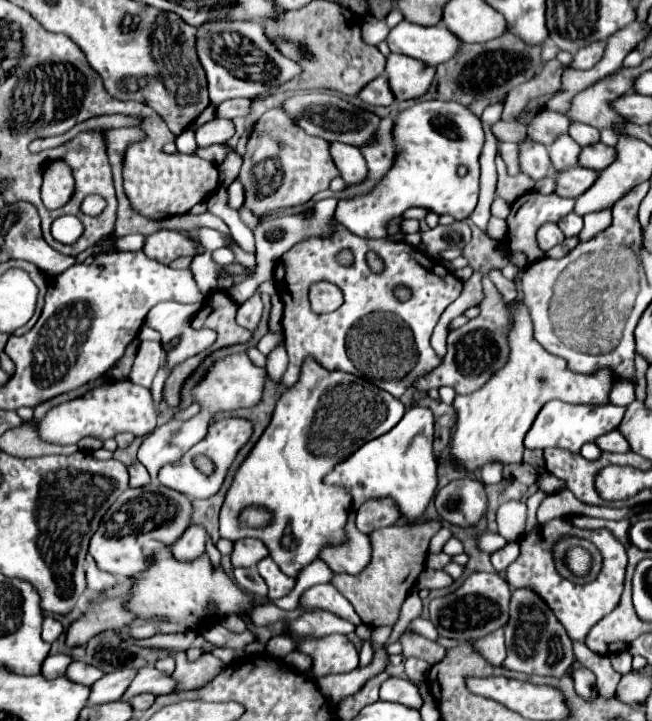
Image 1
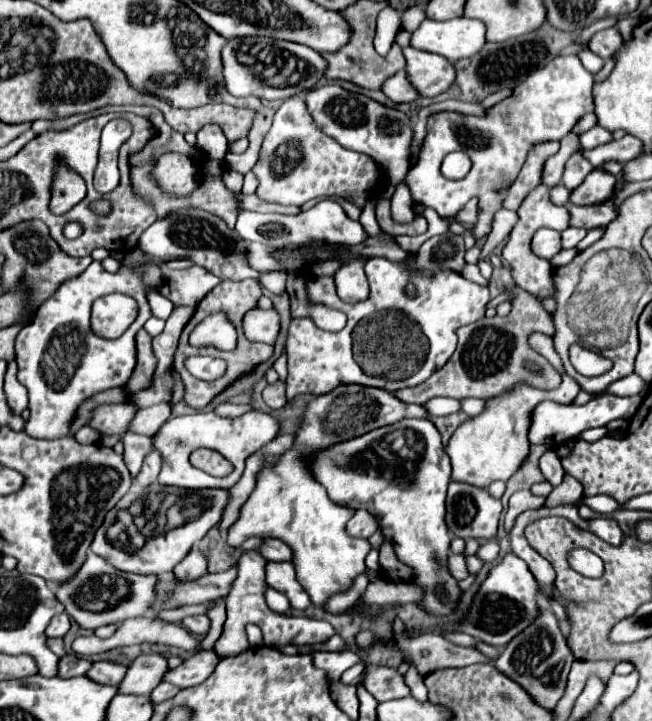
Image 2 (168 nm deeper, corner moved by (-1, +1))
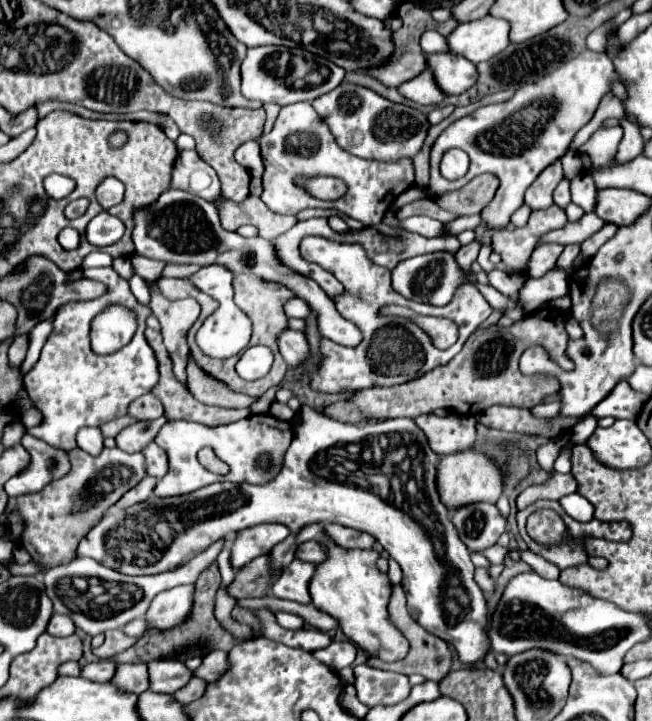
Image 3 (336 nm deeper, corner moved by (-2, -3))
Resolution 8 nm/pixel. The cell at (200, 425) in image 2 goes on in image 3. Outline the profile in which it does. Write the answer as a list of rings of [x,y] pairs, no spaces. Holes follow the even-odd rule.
[[[252,414],[244,420],[238,420],[238,422],[232,422],[232,424],[222,424],[222,426],[204,426],[204,424],[186,422],[186,420],[168,420],[162,426],[162,432],[158,432],[158,438],[154,438],[154,442],[160,448],[164,448],[166,454],[168,454],[168,474],[156,484],[154,494],[162,496],[162,498],[190,494],[190,492],[204,488],[206,484],[214,484],[218,480],[238,482],[238,484],[240,482],[266,484],[278,474],[280,466],[272,466],[272,476],[266,474],[266,472],[260,472],[254,466],[256,456],[260,452],[272,452],[272,458],[276,462],[282,462],[292,438],[294,438],[292,424],[276,420],[270,414]],[[204,446],[212,448],[216,452],[216,456],[230,466],[230,474],[218,476],[218,474],[212,474],[212,472],[208,472],[200,466],[200,462],[196,460],[196,452],[202,450]]]

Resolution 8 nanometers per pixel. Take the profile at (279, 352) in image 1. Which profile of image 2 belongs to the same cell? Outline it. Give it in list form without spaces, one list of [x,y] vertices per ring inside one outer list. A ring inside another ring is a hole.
[[[277,382],[277,384],[273,384],[273,386],[267,386],[267,388],[263,390],[263,400],[265,400],[265,404],[267,404],[269,408],[273,408],[273,410],[283,408],[283,406],[287,404],[283,382]]]

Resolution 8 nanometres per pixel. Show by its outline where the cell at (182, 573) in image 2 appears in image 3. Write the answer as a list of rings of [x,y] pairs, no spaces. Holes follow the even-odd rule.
[[[194,584],[178,586],[158,594],[146,614],[150,628],[164,630],[174,628],[174,624],[182,624],[182,620],[190,616],[190,600],[194,600]]]

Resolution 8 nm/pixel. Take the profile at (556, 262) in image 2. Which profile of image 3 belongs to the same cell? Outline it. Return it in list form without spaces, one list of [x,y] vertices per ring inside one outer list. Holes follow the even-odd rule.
[[[552,268],[542,278],[528,278],[522,292],[518,292],[516,300],[524,312],[534,312],[544,302],[550,302],[552,298],[568,294],[568,276],[562,268]]]

